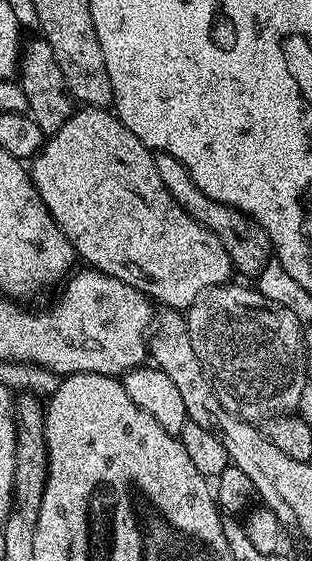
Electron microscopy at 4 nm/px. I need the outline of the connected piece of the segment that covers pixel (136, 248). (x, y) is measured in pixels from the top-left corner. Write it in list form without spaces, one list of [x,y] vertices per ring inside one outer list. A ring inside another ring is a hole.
[[[104,107],[77,108],[72,117],[68,118],[62,127],[58,127],[56,133],[51,134],[45,140],[39,153],[31,158],[30,172],[32,182],[42,199],[42,203],[48,208],[54,223],[58,223],[58,227],[66,235],[66,239],[70,239],[70,243],[76,248],[77,258],[81,262],[84,261],[85,266],[98,269],[111,277],[122,279],[122,283],[130,283],[130,287],[142,291],[157,306],[186,311],[194,302],[200,300],[209,289],[213,289],[216,285],[225,284],[231,278],[228,276],[233,276],[232,260],[230,255],[226,255],[226,247],[222,247],[222,243],[210,230],[199,225],[170,195],[170,191],[166,191],[166,183],[162,183],[162,179],[158,179],[158,167],[153,150],[146,148],[142,139],[138,139],[138,135],[134,135],[134,131],[130,131],[123,125],[115,112]]]

